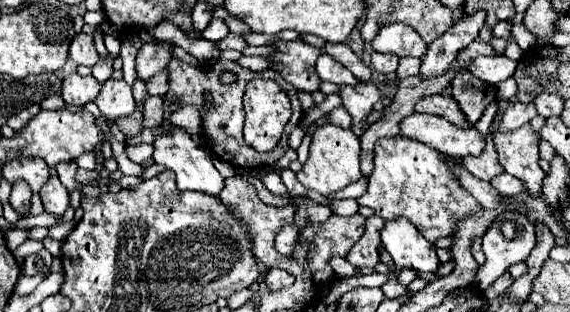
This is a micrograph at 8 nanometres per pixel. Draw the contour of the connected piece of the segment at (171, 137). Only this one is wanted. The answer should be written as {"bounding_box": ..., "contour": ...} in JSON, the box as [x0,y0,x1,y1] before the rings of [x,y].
{"bounding_box":[153,119,223,195],"contour":[[[167,119],[161,121],[159,129],[163,129],[165,135],[155,137],[153,161],[165,165],[167,169],[171,169],[177,175],[177,187],[181,191],[203,191],[203,193],[209,193],[209,195],[219,195],[219,191],[223,189],[223,177],[213,167],[213,161],[205,153],[205,149],[191,139],[191,133],[183,127],[179,127],[179,125],[169,123]]]}

